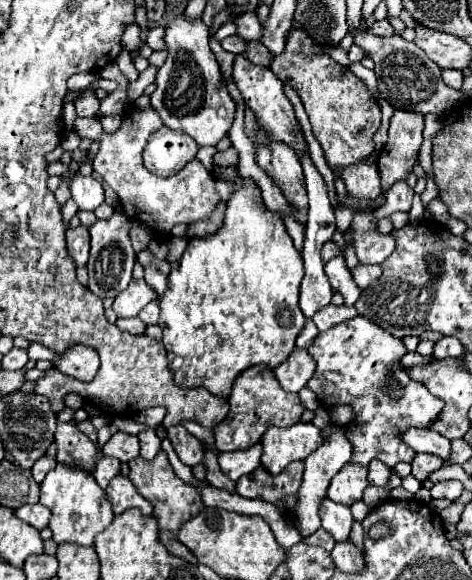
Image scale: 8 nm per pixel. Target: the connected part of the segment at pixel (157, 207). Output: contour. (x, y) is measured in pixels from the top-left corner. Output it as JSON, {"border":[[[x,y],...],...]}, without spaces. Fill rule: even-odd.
{"border":[[[150,107],[144,111],[130,109],[124,117],[122,127],[116,133],[104,133],[101,123],[96,122],[95,117],[78,117],[74,121],[74,133],[80,138],[88,138],[90,141],[100,143],[100,149],[94,157],[94,173],[100,175],[114,189],[114,193],[120,197],[124,213],[138,223],[146,223],[156,233],[168,235],[176,223],[190,225],[194,221],[206,219],[214,211],[220,197],[214,187],[216,185],[214,177],[198,159],[188,161],[186,167],[172,177],[158,177],[144,167],[142,163],[144,145],[150,133],[160,129],[162,125],[164,125],[162,119]]]}

